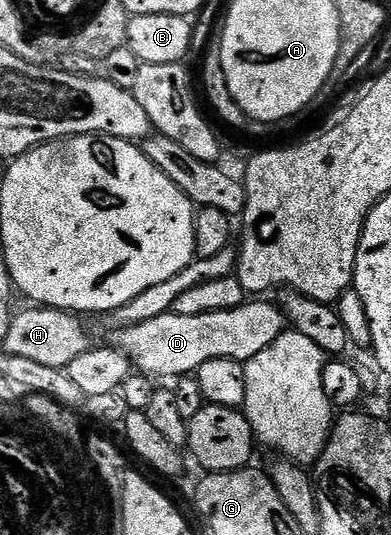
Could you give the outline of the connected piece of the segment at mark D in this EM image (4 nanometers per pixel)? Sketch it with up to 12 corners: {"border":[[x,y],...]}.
{"border":[[278,304],[124,325],[113,345],[140,374],[180,379],[246,363],[288,325]]}

